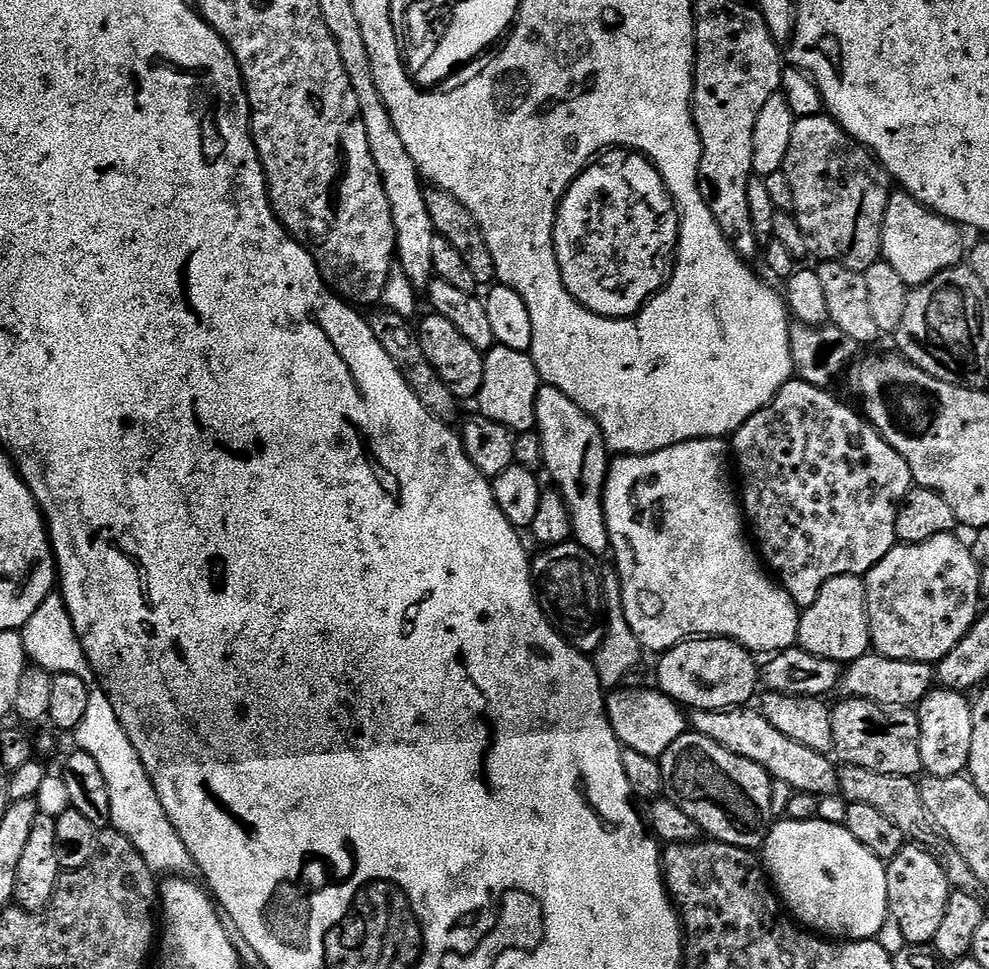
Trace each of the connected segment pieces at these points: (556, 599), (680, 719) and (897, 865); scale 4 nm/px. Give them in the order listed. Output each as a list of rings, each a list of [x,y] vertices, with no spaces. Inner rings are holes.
[[[575,542],[545,548],[537,553],[531,561],[532,586],[536,589],[544,617],[571,648],[585,654],[596,653],[602,646],[606,631],[601,616],[602,581],[597,557]]]
[[[620,688],[611,691],[605,699],[605,713],[611,722],[612,729],[615,730],[616,736],[624,748],[630,748],[636,753],[640,753],[646,757],[659,759],[664,755],[666,749],[668,749],[684,731],[687,731],[687,717],[683,716],[685,713],[676,701],[670,699],[657,689],[634,690],[632,692],[626,692],[625,690],[624,688]]]
[[[906,846],[893,860],[887,861],[888,915],[899,923],[908,946],[931,945],[942,917],[946,914],[946,902],[950,885],[942,866],[929,849],[923,846]]]

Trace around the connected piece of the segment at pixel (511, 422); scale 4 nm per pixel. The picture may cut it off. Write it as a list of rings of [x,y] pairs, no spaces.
[[[497,343],[496,347],[484,353],[484,373],[482,374],[482,390],[474,398],[474,404],[480,407],[479,415],[490,422],[498,422],[498,426],[506,426],[514,433],[530,432],[536,426],[536,399],[542,387],[538,370],[534,366],[531,355],[527,351],[519,352],[519,347],[507,343]]]

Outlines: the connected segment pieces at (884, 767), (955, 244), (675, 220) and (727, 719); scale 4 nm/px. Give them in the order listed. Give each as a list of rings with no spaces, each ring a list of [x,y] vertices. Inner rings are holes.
[[[851,698],[841,701],[840,705],[832,708],[832,752],[841,765],[853,764],[878,774],[898,774],[913,778],[921,775],[920,717],[912,708],[884,708],[869,700]]]
[[[900,190],[892,195],[886,206],[880,251],[887,264],[894,266],[896,273],[902,277],[902,282],[919,286],[942,274],[942,270],[957,267],[965,259],[966,244],[964,248],[963,234],[965,235],[952,221],[932,212],[919,204],[913,196]]]
[[[639,146],[632,148],[602,147],[597,152],[590,154],[590,168],[584,168],[578,176],[569,176],[559,183],[555,189],[558,194],[558,230],[556,230],[556,250],[558,250],[558,270],[562,274],[562,284],[566,284],[566,291],[576,302],[576,308],[603,323],[615,323],[617,320],[627,319],[633,321],[639,314],[649,311],[665,298],[669,292],[670,283],[673,282],[673,274],[680,270],[681,257],[685,249],[685,238],[682,234],[681,218],[683,209],[680,208],[680,200],[676,200],[676,192],[672,192],[672,184],[668,184],[668,176],[663,176],[663,169],[659,161],[651,157],[651,153],[644,152]]]
[[[755,707],[724,708],[721,712],[696,710],[691,713],[690,728],[691,731],[718,742],[718,746],[730,750],[730,754],[750,758],[750,762],[758,762],[758,766],[762,766],[762,770],[766,770],[773,780],[786,782],[786,786],[790,786],[796,794],[817,798],[837,795],[840,787],[837,765],[825,753],[809,750],[799,742],[786,738],[786,734],[770,726],[763,712]]]

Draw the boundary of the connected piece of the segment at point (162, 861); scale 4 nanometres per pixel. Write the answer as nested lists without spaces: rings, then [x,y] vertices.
[[[96,686],[91,689],[86,714],[82,722],[78,722],[75,736],[75,747],[90,754],[102,769],[102,778],[106,778],[111,827],[134,842],[134,850],[142,854],[152,872],[168,872],[164,874],[175,874],[180,878],[195,877],[198,869],[194,858],[190,858],[190,850],[186,850],[182,838],[178,838],[178,830],[174,830],[170,818],[166,818],[166,810],[162,810],[162,802],[158,802],[158,790],[154,790],[154,782],[150,782],[150,774],[146,774],[138,750],[134,750],[130,738],[126,738],[126,730],[122,730],[122,722],[118,722],[118,714],[114,714],[114,706],[103,688]]]

